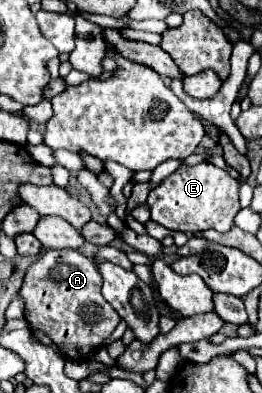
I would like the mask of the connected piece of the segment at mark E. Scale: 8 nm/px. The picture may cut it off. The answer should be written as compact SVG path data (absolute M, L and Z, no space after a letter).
M199 163L195 167L181 165L159 187L155 187L147 199L151 207L151 219L171 231L199 233L205 229L229 231L233 219L239 213L239 179L233 179L225 169L211 163Z

